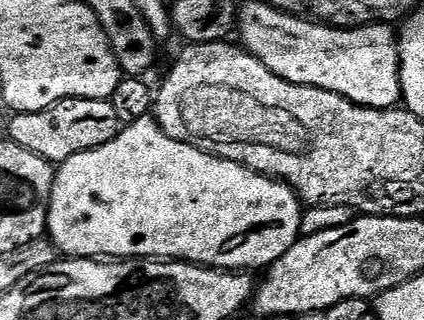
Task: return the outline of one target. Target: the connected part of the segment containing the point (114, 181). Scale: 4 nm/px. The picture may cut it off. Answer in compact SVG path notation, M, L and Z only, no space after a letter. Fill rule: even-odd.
M147 117L140 122L123 126L112 141L100 145L97 151L76 153L76 157L68 157L68 161L57 164L54 173L54 184L50 194L50 204L46 210L46 230L48 238L63 256L76 259L100 259L117 261L120 259L148 259L151 261L181 261L183 263L199 263L202 267L216 267L220 271L249 272L250 267L265 269L271 267L300 238L302 229L303 204L294 190L286 184L262 175L258 171L248 169L243 163L221 159L218 155L209 155L207 151L196 149L187 143L176 141L161 131L153 118Z

